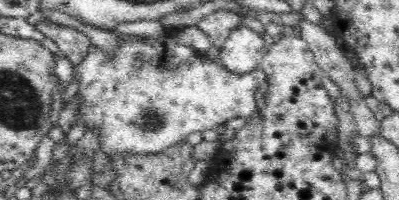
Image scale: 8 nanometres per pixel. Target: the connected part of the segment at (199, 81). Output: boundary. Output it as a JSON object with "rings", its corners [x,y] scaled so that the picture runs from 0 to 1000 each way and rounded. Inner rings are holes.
{"rings":[[[411,145],[391,190],[311,170],[281,260],[231,225],[216,290],[183,330],[183,395],[195,410],[190,615],[211,625],[213,670],[231,655],[246,675],[248,745],[271,790],[291,800],[416,760],[436,720],[461,710],[476,670],[534,650],[589,590],[619,600],[644,535],[637,470],[647,420],[669,390],[652,335],[614,365],[574,355],[551,285],[526,290],[519,255],[451,220],[451,170],[454,155],[436,145]]]}

